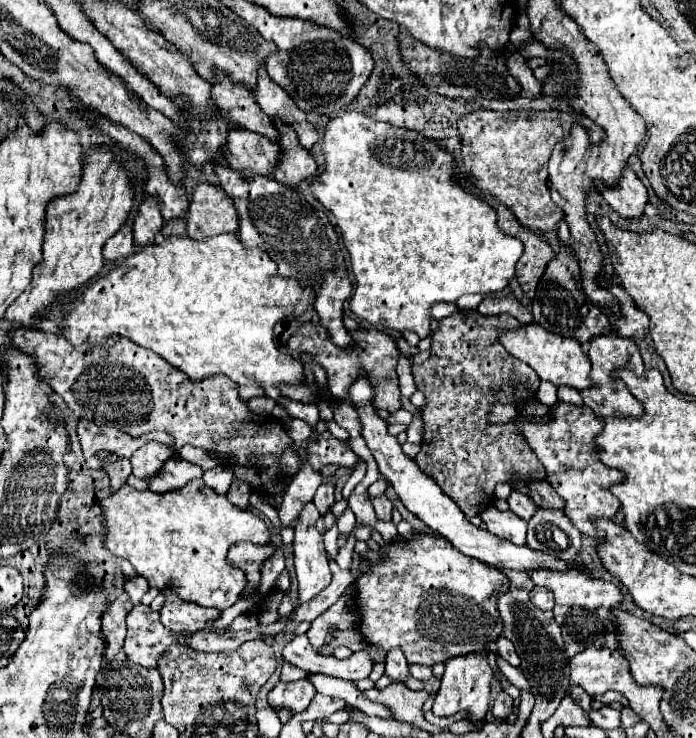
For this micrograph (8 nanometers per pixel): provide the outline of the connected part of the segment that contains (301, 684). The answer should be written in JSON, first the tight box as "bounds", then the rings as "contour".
{"bounds":[267,680,315,712],"contour":[[[295,680],[295,682],[277,682],[277,686],[269,692],[267,702],[273,710],[291,710],[291,712],[303,712],[309,702],[315,696],[315,688],[307,680]]]}

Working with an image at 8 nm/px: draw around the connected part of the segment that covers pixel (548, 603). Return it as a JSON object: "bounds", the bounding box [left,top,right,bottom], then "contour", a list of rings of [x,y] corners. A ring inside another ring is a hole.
{"bounds":[531,586,555,612],"contour":[[[535,586],[535,588],[531,590],[531,602],[533,602],[539,610],[543,610],[543,612],[551,610],[553,604],[555,604],[553,594],[551,594],[547,588],[539,588],[539,586]]]}

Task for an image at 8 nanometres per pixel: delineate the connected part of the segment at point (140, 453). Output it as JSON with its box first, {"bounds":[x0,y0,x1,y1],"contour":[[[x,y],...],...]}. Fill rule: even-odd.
{"bounds":[131,442,171,478],"contour":[[[147,442],[145,446],[141,446],[139,450],[133,452],[131,456],[131,466],[133,466],[133,474],[137,478],[149,478],[155,476],[161,466],[171,458],[171,452],[159,444],[159,442]]]}

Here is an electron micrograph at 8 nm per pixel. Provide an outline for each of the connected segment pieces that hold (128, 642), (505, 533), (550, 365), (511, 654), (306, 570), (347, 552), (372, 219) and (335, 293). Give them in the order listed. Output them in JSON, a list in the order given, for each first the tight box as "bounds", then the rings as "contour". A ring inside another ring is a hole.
[{"bounds":[125,604,187,668],"contour":[[[145,604],[133,606],[127,614],[127,638],[125,638],[125,654],[131,662],[155,668],[159,656],[173,644],[183,644],[187,634],[173,634],[167,630],[159,614],[153,612]]]},{"bounds":[481,506,527,546],"contour":[[[489,506],[487,510],[483,510],[481,520],[485,522],[487,530],[503,540],[509,540],[517,546],[525,544],[525,532],[527,532],[527,522],[523,522],[521,518],[515,518],[515,514],[511,514],[511,510],[497,510],[495,506]]]},{"bounds":[499,322,591,390],"contour":[[[531,322],[531,324],[523,324],[519,326],[517,330],[507,330],[503,334],[499,334],[499,342],[503,344],[503,348],[519,358],[521,362],[529,364],[537,376],[541,380],[549,380],[553,382],[555,386],[571,386],[571,388],[577,388],[577,390],[583,390],[587,386],[591,386],[591,380],[589,380],[589,370],[591,370],[591,362],[587,358],[587,354],[583,352],[583,346],[575,340],[575,338],[563,338],[563,336],[555,336],[547,330],[543,330],[539,324]]]},{"bounds":[496,638,521,667],"contour":[[[498,638],[496,641],[497,653],[515,667],[521,664],[521,658],[515,654],[515,646],[512,642],[507,642],[507,638]]]},{"bounds":[295,502,331,602],"contour":[[[307,502],[295,522],[295,572],[299,580],[299,602],[309,602],[315,592],[321,592],[331,582],[331,570],[327,552],[323,548],[323,536],[315,522],[319,512],[313,502]]]},{"bounds":[335,536,357,570],"contour":[[[349,536],[347,544],[345,544],[343,548],[339,548],[339,552],[337,552],[337,556],[335,556],[335,562],[337,562],[339,568],[347,570],[347,568],[351,566],[351,554],[353,554],[353,546],[355,546],[355,542],[357,542],[357,540],[355,540],[353,536]]]},{"bounds":[311,112,523,338],"contour":[[[339,112],[325,126],[323,154],[325,154],[325,170],[313,178],[311,192],[337,218],[337,226],[339,226],[343,244],[351,256],[351,268],[353,268],[355,282],[357,282],[357,288],[355,288],[355,294],[351,296],[349,306],[351,306],[351,312],[357,314],[359,318],[367,320],[373,326],[381,326],[381,328],[397,330],[397,332],[413,330],[419,338],[427,338],[431,334],[429,310],[431,310],[433,302],[455,302],[463,294],[483,294],[483,296],[495,294],[497,296],[497,294],[503,294],[503,290],[515,278],[515,264],[523,254],[523,244],[517,238],[503,234],[497,228],[495,210],[489,204],[475,198],[473,194],[469,194],[467,190],[463,190],[461,186],[457,186],[453,182],[451,168],[453,168],[455,160],[447,152],[443,152],[433,140],[427,140],[427,136],[423,136],[421,132],[407,130],[407,128],[395,128],[391,124],[367,118],[365,114],[359,114],[359,112]]]},{"bounds":[215,164,353,346],"contour":[[[221,164],[215,166],[215,174],[225,194],[235,202],[239,210],[239,240],[245,248],[261,248],[271,254],[283,276],[297,278],[305,288],[309,286],[315,294],[313,308],[317,310],[321,324],[327,328],[331,340],[337,346],[351,346],[351,336],[343,326],[343,302],[351,294],[353,286],[345,268],[345,256],[337,232],[333,230],[325,212],[315,210],[307,202],[285,200],[279,182],[271,176],[243,178],[239,172]]]}]

